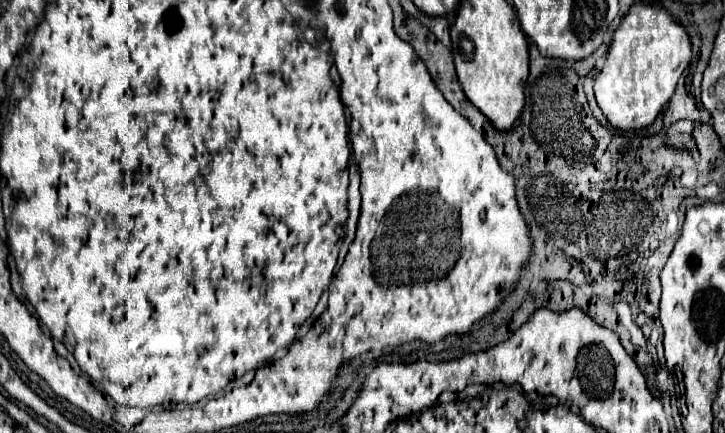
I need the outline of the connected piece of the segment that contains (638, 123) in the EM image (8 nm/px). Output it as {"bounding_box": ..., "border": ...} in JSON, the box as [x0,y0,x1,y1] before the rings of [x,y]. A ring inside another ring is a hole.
{"bounding_box":[594,4,692,130],"border":[[[634,4],[614,32],[606,64],[594,82],[596,102],[608,122],[620,130],[648,128],[670,102],[674,88],[690,64],[692,44],[688,32],[666,8]]]}

